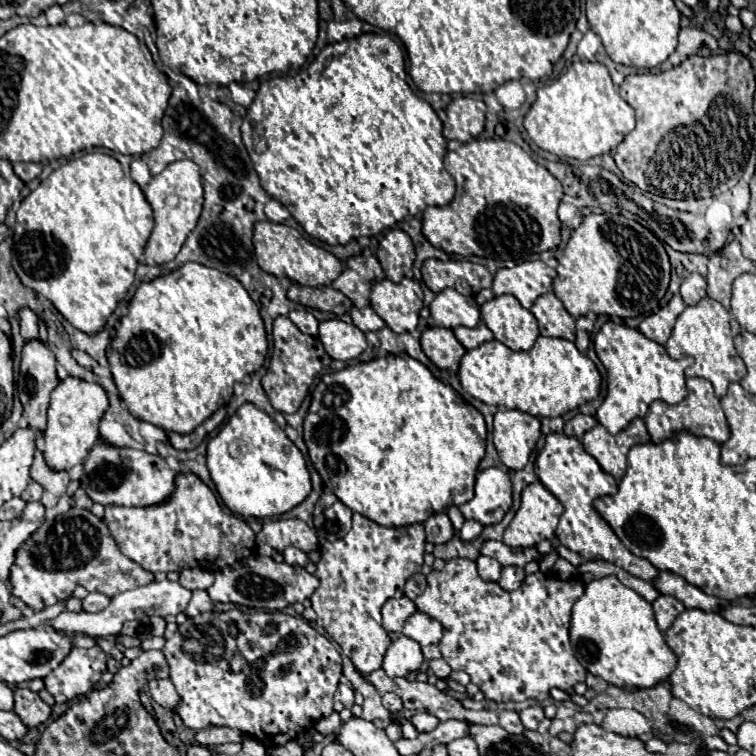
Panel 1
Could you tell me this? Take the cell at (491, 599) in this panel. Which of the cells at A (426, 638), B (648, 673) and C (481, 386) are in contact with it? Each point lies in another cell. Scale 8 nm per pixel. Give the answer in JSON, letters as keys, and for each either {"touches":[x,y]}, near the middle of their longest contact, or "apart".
{"A":{"touches":[435,620]},"B":{"touches":[568,631]},"C":"apart"}

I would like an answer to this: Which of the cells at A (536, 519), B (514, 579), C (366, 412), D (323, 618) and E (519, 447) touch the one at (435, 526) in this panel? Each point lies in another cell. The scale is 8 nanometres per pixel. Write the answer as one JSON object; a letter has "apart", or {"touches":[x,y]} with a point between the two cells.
{"A":"apart","B":"apart","C":{"touches":[433,514]},"D":{"touches":[425,531]},"E":"apart"}

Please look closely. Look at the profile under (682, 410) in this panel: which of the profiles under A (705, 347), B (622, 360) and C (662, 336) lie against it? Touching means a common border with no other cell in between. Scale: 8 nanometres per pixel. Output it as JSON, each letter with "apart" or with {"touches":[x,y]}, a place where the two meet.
{"A":{"touches":[709,382]},"B":{"touches":[668,402]},"C":"apart"}

